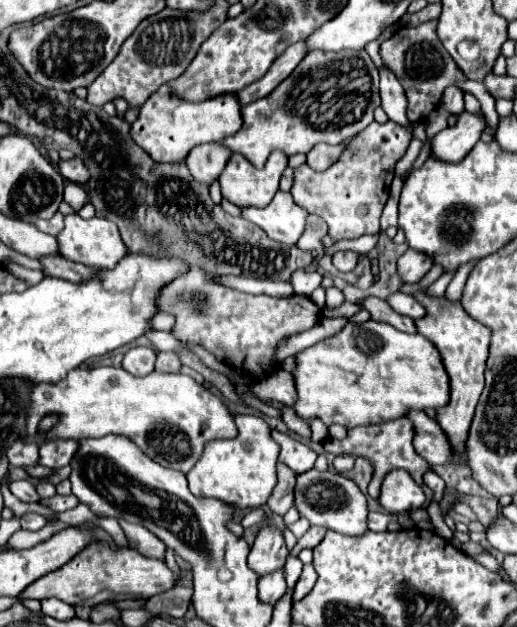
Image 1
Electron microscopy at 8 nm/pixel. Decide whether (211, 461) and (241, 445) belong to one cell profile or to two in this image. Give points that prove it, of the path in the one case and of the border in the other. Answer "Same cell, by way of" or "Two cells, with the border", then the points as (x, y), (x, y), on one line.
Same cell, by way of (223, 465)

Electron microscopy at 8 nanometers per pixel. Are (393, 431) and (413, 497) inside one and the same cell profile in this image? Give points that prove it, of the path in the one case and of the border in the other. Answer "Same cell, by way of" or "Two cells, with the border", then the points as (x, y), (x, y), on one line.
Two cells, with the border (377, 499), (380, 495), (380, 486), (384, 476), (387, 476), (388, 472), (392, 470), (404, 469), (412, 475), (415, 481), (420, 483)

